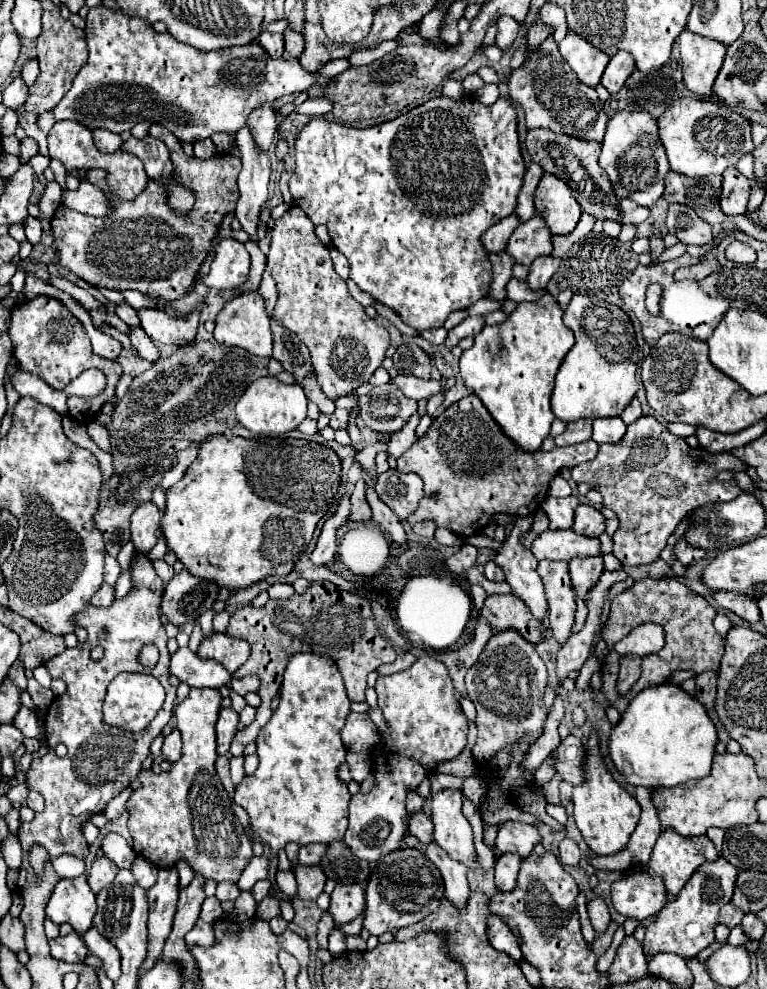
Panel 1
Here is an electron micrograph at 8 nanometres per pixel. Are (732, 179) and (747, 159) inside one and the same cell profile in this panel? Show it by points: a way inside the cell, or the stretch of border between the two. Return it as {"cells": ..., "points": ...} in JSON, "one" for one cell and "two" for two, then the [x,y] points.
{"cells":"two","points":[[735,166],[736,169],[738,169],[738,171],[742,175],[744,175],[744,177],[747,177],[752,182]]}

